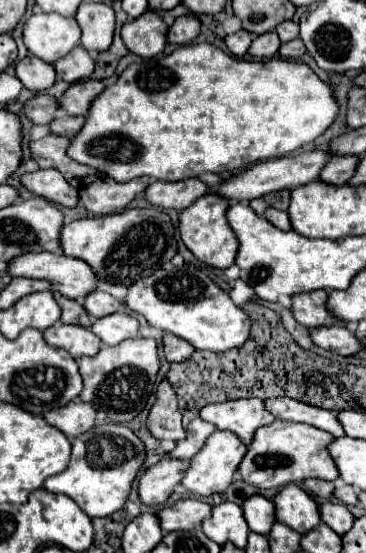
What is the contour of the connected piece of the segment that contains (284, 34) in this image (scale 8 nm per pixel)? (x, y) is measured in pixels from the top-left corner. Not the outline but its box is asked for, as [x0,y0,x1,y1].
[275,20,299,42]

